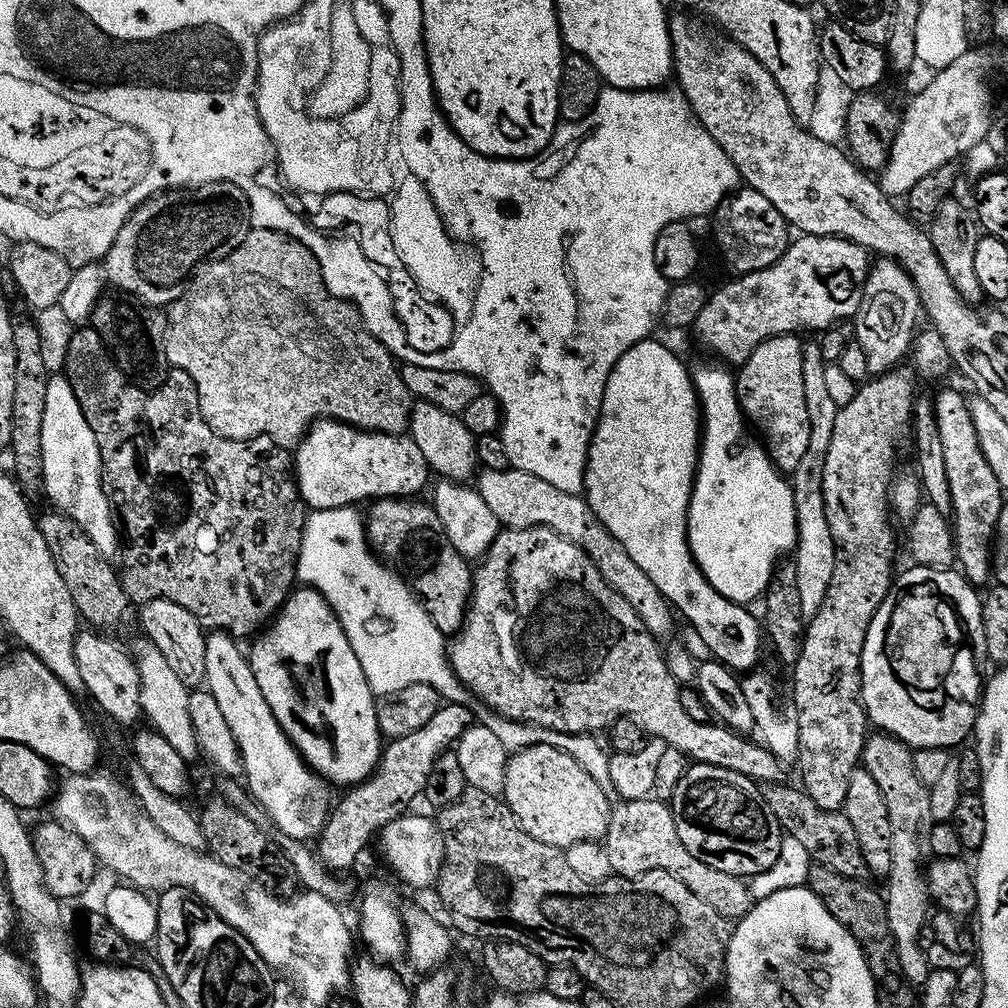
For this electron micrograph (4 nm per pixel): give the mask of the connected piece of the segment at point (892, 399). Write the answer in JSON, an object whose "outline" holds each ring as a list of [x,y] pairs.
{"outline":[[[897,366],[888,369],[887,372],[881,372],[873,375],[871,378],[863,381],[857,387],[854,398],[850,398],[850,402],[846,402],[846,406],[836,409],[834,414],[834,431],[830,438],[830,447],[826,450],[826,466],[822,466],[822,490],[824,491],[824,501],[826,502],[826,522],[830,522],[830,534],[834,534],[834,542],[836,543],[836,565],[834,566],[834,576],[830,578],[830,588],[826,590],[826,598],[822,602],[822,606],[818,606],[818,610],[807,621],[804,630],[804,641],[802,642],[802,654],[798,654],[796,663],[791,665],[792,672],[792,693],[790,699],[796,704],[798,710],[798,769],[800,768],[800,780],[803,791],[807,792],[810,798],[814,798],[814,802],[818,802],[818,806],[822,806],[822,810],[841,811],[846,802],[846,790],[850,787],[850,774],[854,774],[854,770],[860,764],[860,755],[864,749],[866,739],[866,713],[864,711],[864,701],[860,699],[860,659],[862,658],[862,650],[866,642],[866,634],[870,622],[874,618],[874,614],[878,610],[878,606],[886,598],[889,588],[892,587],[894,579],[894,571],[892,572],[892,563],[896,560],[896,536],[892,533],[892,524],[894,525],[893,517],[890,515],[890,485],[894,479],[894,467],[892,463],[896,460],[896,447],[900,443],[905,443],[906,437],[910,432],[912,423],[912,406],[914,397],[917,395],[918,389],[917,377],[911,367]]]}

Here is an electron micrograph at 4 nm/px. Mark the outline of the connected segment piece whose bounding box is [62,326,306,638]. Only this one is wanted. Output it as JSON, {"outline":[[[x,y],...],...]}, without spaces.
{"outline":[[[90,326],[77,327],[76,333],[68,340],[64,348],[64,368],[62,374],[70,382],[70,390],[74,390],[74,398],[78,398],[78,406],[82,406],[82,414],[94,430],[94,438],[100,451],[100,477],[106,498],[112,504],[112,510],[119,527],[122,529],[122,547],[118,552],[118,573],[122,590],[128,595],[133,605],[139,606],[154,598],[166,598],[170,602],[178,602],[185,610],[190,610],[194,618],[198,618],[201,628],[227,632],[233,638],[251,637],[259,633],[279,612],[288,593],[293,591],[296,580],[296,559],[302,542],[302,530],[306,505],[300,496],[294,475],[294,460],[289,449],[276,444],[270,438],[255,440],[226,440],[214,430],[210,430],[208,417],[204,415],[200,394],[194,378],[186,374],[183,365],[173,364],[165,347],[165,338],[160,336],[160,356],[164,356],[164,372],[160,372],[160,380],[156,384],[140,384],[136,376],[126,374],[124,364],[118,366],[112,359],[115,353],[108,353],[108,347],[98,338],[98,330]]]}

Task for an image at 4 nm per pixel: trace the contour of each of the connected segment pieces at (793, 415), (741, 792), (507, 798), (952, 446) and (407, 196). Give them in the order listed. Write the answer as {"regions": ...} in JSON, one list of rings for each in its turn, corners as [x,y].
{"regions":[[[[796,334],[772,336],[756,347],[744,364],[739,365],[735,377],[741,412],[762,437],[762,447],[771,458],[772,465],[784,474],[790,474],[798,462],[802,462],[802,454],[806,454],[806,446],[810,442],[810,418],[804,415],[802,394],[804,344],[800,339]]],[[[693,763],[674,786],[670,807],[682,846],[698,862],[726,874],[751,878],[777,861],[782,829],[764,805],[757,781],[748,776],[722,766]]],[[[529,744],[527,748],[513,751],[508,758],[508,765],[504,767],[504,790],[502,799],[508,805],[508,809],[516,815],[516,820],[522,826],[522,830],[526,830],[526,834],[530,834],[530,838],[538,838],[538,842],[546,842],[550,846],[558,849],[566,849],[576,841],[594,840],[603,841],[606,830],[608,829],[608,814],[610,811],[609,793],[602,790],[602,786],[598,786],[598,782],[594,782],[594,778],[590,778],[590,774],[586,774],[586,770],[582,770],[582,766],[578,766],[578,762],[574,762],[574,758],[570,758],[570,754],[566,754],[562,750],[554,750],[554,746],[546,746],[545,744]]],[[[944,388],[935,393],[932,405],[946,461],[946,482],[950,482],[950,523],[956,539],[958,568],[973,586],[987,585],[994,576],[994,537],[998,514],[1006,503],[1006,492],[1000,487],[998,478],[994,478],[994,470],[990,470],[982,446],[978,446],[978,430],[974,430],[974,418],[970,418],[965,393]]],[[[413,176],[406,178],[395,185],[390,200],[390,247],[400,251],[404,264],[416,272],[416,280],[420,280],[432,296],[440,296],[456,316],[468,316],[468,308],[476,305],[476,287],[482,271],[480,257],[471,247],[457,243],[424,184]]]]}

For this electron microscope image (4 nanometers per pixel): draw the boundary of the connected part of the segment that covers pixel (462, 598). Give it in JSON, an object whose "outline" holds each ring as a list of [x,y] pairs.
{"outline":[[[381,498],[371,501],[367,508],[366,535],[369,545],[381,557],[391,561],[408,581],[408,587],[420,599],[434,626],[438,626],[445,637],[455,636],[468,614],[473,569],[469,561],[458,554],[454,546],[450,546],[450,538],[446,538],[435,508],[425,501],[423,504],[420,498]]]}

